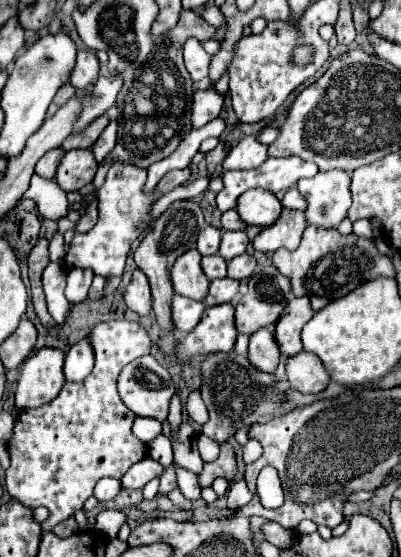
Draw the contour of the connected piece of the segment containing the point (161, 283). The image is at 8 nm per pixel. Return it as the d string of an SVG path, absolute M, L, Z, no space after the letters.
M177 200L173 202L153 224L153 228L147 232L147 236L139 242L137 250L133 252L135 256L135 264L143 270L143 274L149 278L151 284L151 294L153 294L153 312L155 318L159 322L161 328L165 328L167 332L173 332L173 324L171 324L171 298L173 298L173 286L171 286L171 266L175 264L175 260L195 248L197 242L197 234L201 232L201 228L205 228L205 220L203 220L203 212L199 208L197 202L187 202L187 200Z

